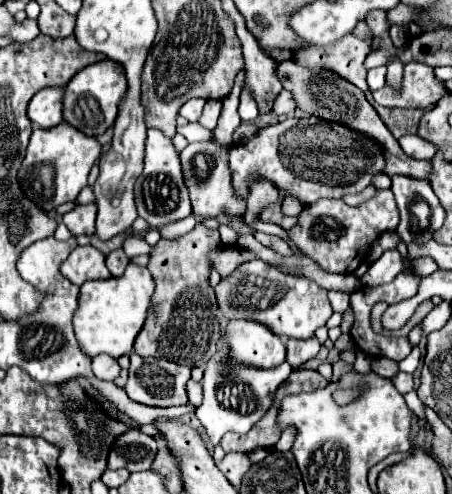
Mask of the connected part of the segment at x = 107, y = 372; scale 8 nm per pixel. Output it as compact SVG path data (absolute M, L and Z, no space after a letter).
M96 355L92 359L92 371L98 379L104 381L114 381L120 375L120 365L114 357L106 357L106 355Z

